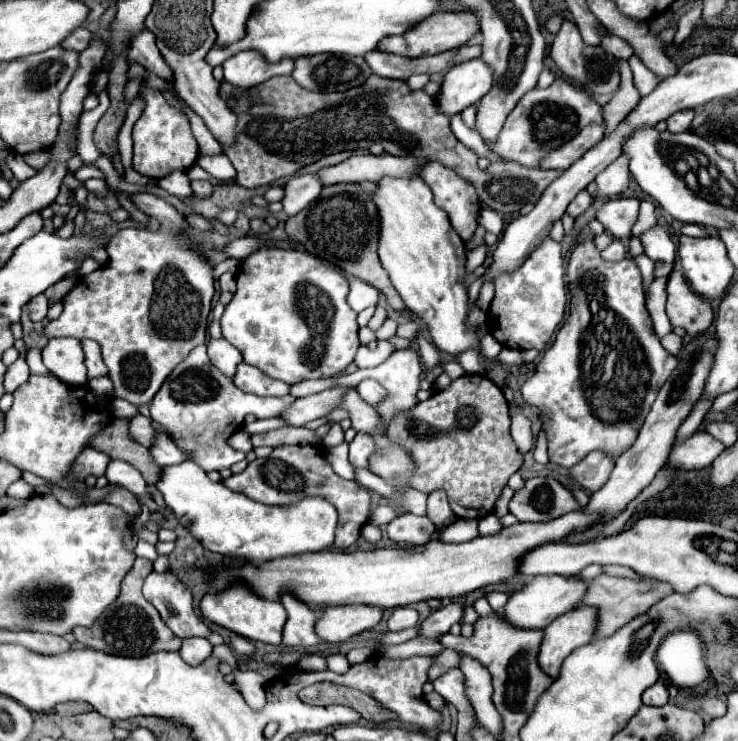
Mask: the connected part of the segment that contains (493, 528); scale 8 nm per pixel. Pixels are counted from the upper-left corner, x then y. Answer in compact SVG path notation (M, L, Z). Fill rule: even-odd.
M490 516L486 520L478 520L478 522L480 522L480 534L482 536L490 536L490 534L494 534L494 532L498 532L502 528L496 516Z

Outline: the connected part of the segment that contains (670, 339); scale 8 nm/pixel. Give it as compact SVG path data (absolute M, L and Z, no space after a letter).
M670 332L670 334L666 334L664 338L662 338L662 346L670 352L670 354L678 354L678 350L680 350L680 346L682 346L682 338L680 336L676 336L674 332Z

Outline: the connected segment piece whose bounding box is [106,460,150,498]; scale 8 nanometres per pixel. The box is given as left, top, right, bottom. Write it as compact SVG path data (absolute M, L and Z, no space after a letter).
M112 460L108 464L108 470L106 470L106 478L110 484L120 484L124 488L128 488L130 492L134 492L136 496L150 496L150 490L142 478L142 474L130 466L128 462L122 462L122 460Z

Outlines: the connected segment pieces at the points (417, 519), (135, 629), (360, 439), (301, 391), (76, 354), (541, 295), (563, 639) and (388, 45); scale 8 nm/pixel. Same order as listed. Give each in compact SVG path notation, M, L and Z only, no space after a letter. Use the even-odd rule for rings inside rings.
M402 514L394 518L386 534L396 542L406 542L406 544L426 544L430 542L432 534L436 532L436 526L426 518L426 516L416 516L416 514Z
M136 558L130 572L122 580L122 590L116 602L90 628L72 630L74 638L88 648L102 650L114 656L148 656L160 650L170 650L170 652L178 650L182 640L172 634L172 630L162 622L158 610L142 596L142 582L150 570L152 570L150 560Z
M358 432L356 438L350 442L350 464L354 468L368 468L368 458L376 452L376 444L372 436Z
M402 348L402 350L394 350L380 366L376 368L358 369L352 374L340 376L340 378L324 378L324 380L304 380L304 382L298 382L290 388L290 394L296 396L296 398L302 398L302 396L310 396L310 394L316 394L316 392L322 392L326 388L334 388L334 386L348 386L356 387L364 378L374 378L378 380L380 384L384 384L384 388L388 390L388 398L376 408L378 414L382 416L384 424L388 426L390 420L394 418L396 412L402 412L402 410L410 410L416 406L416 392L420 390L420 374L422 374L422 364L420 364L420 356L414 348Z
M54 338L42 350L42 360L56 378L70 386L84 386L88 382L82 344L76 338Z
M550 236L514 270L496 278L496 296L488 312L490 334L506 348L514 350L544 350L564 318L566 288L564 288L564 262L560 244Z
M580 606L570 610L564 616L558 616L552 624L544 630L544 640L538 652L540 668L556 678L564 658L594 640L596 632L596 608L594 606Z
M438 12L418 26L410 28L402 36L388 36L378 44L378 50L388 50L392 54L400 54L406 58L420 58L420 56L432 56L440 54L444 50L454 50L464 46L468 40L472 40L480 32L480 18L474 12Z

